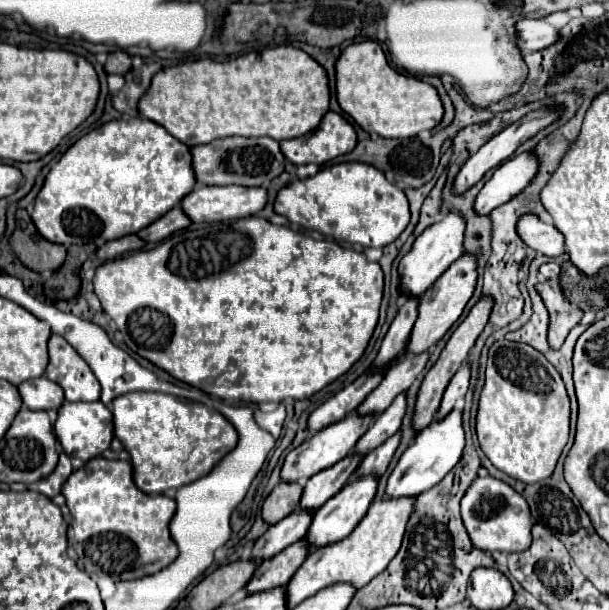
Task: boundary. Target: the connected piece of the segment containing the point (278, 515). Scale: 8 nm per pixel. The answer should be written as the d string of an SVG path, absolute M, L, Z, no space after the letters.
M279 483L265 499L261 517L267 525L275 525L297 509L303 487L299 483Z

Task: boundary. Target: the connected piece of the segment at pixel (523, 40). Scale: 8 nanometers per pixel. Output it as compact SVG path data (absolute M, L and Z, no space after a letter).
M521 19L515 23L515 35L519 51L539 51L559 37L559 29L541 19Z

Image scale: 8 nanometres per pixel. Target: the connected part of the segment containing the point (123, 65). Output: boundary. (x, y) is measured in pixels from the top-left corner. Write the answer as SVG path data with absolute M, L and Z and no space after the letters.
M117 49L117 51L107 55L107 61L105 61L105 71L107 73L123 75L125 71L129 71L129 67L131 67L131 59L129 59L129 55L125 51Z

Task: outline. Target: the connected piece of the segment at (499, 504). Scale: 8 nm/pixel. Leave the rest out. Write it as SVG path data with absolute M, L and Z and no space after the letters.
M477 477L461 499L461 517L463 525L477 549L483 551L507 551L521 553L531 545L531 527L533 519L525 499L513 491L507 483L497 481L495 477Z

